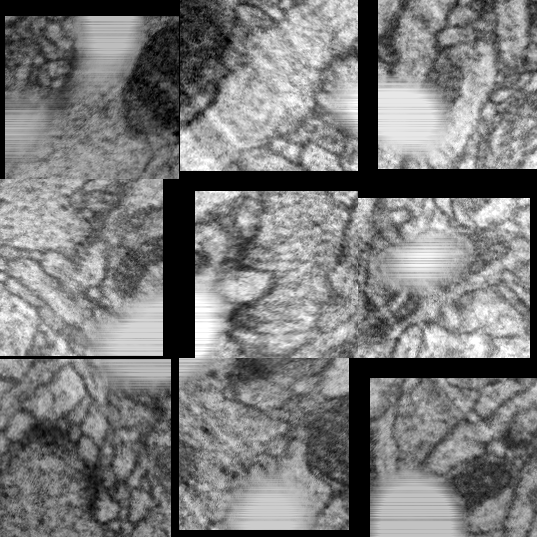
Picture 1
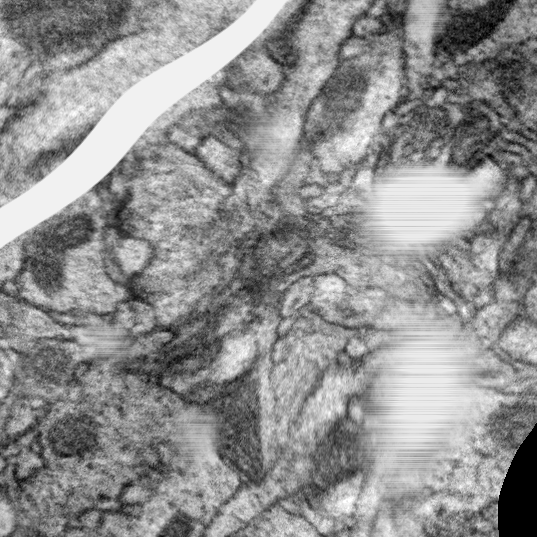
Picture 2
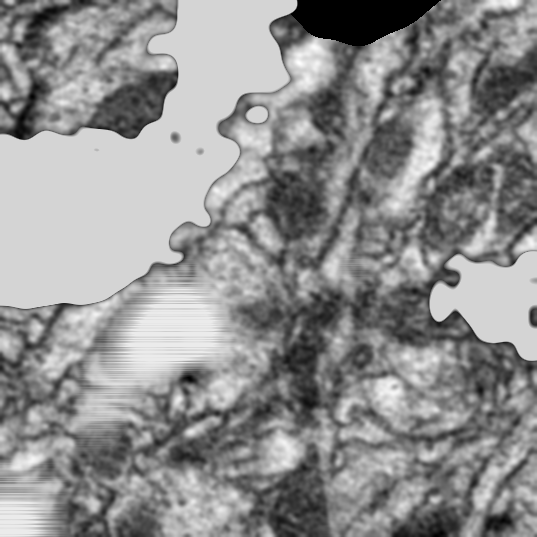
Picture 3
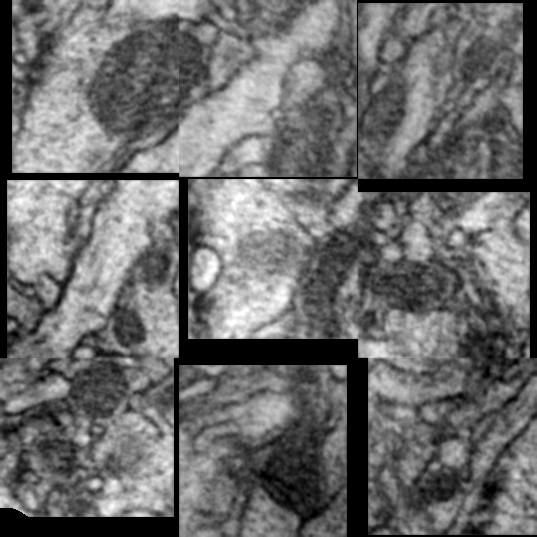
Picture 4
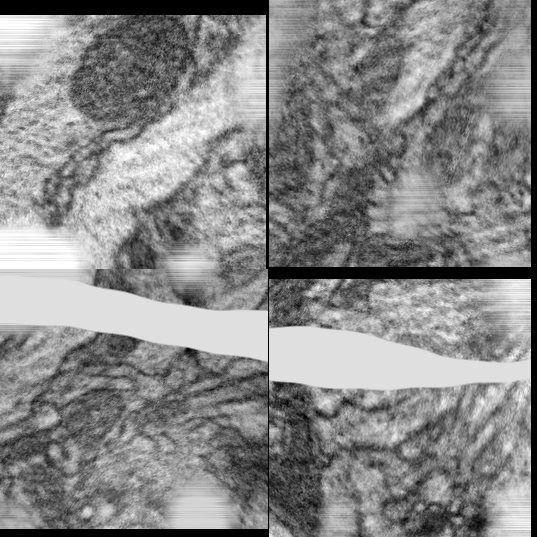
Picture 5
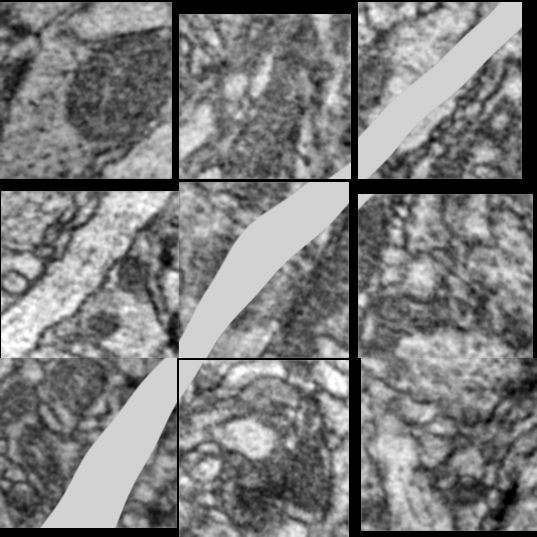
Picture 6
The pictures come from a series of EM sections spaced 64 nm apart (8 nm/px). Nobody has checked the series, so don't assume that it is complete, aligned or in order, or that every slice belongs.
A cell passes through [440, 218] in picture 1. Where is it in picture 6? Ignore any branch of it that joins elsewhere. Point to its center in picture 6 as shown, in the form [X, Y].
[391, 275]

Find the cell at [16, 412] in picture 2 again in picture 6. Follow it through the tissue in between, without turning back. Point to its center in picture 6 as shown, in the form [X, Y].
[76, 385]

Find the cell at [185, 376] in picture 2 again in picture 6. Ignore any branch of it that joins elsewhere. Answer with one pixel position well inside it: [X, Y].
[210, 469]

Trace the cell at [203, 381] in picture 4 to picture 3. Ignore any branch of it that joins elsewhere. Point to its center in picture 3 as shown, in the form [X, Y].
[207, 423]

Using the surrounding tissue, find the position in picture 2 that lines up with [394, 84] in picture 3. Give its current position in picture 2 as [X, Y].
[356, 23]

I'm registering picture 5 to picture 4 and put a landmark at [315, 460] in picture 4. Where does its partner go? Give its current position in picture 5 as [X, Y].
[314, 491]

